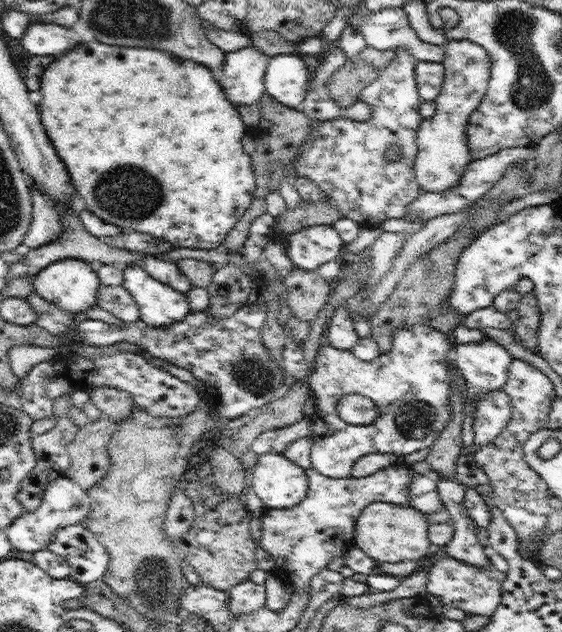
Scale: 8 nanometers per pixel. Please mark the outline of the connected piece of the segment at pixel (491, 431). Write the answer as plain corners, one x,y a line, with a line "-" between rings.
505,391
485,394
473,412
474,444
479,447
497,438
511,418
511,397

